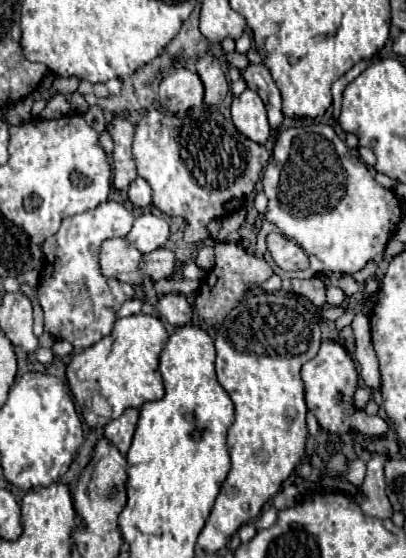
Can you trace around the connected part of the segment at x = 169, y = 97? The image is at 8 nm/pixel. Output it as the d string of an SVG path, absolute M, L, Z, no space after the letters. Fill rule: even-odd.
M180 67L168 73L160 81L158 95L160 95L160 105L166 111L178 113L178 111L186 111L196 105L202 105L204 85L196 71Z

